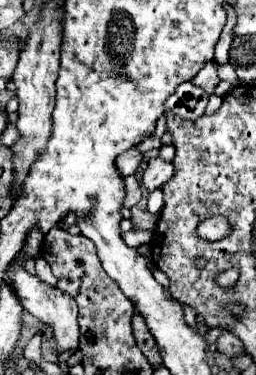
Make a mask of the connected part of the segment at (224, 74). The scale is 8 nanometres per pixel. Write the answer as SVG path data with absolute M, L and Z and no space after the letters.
M229 63L224 65L216 64L216 66L218 76L222 81L229 81L233 86L237 86L240 84L240 80L236 75L236 72L234 71L234 68Z

